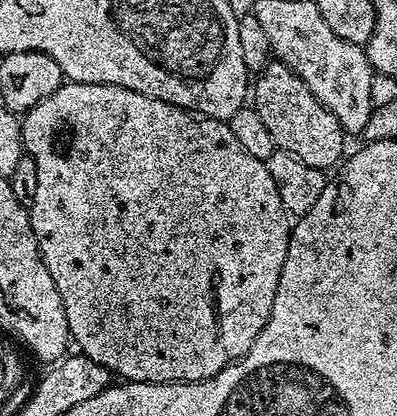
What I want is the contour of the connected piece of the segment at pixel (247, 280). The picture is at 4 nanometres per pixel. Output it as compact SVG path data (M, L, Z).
M68 81L54 91L38 107L34 107L30 112L23 114L23 141L24 152L27 156L34 159L36 170L38 171L38 191L34 191L34 203L30 207L30 216L32 218L32 230L36 236L36 242L40 248L42 259L46 263L46 271L54 279L58 287L58 295L62 295L62 307L66 311L66 323L68 324L69 338L74 342L81 354L94 363L106 367L117 378L124 381L141 381L151 385L170 385L173 383L183 383L185 381L208 381L218 371L222 371L227 365L244 357L250 351L254 339L266 327L270 319L270 311L274 307L274 295L278 291L278 279L282 275L282 263L286 263L288 254L288 234L290 232L290 214L284 209L282 199L278 199L278 187L274 187L274 179L270 179L270 171L265 162L259 161L247 151L242 151L238 139L234 136L234 131L228 126L227 121L219 121L213 117L201 117L193 115L186 109L179 109L177 105L166 103L162 99L154 99L150 95L142 95L138 91L130 91L126 87L114 87L113 85L91 85L90 83L78 83L77 81Z

